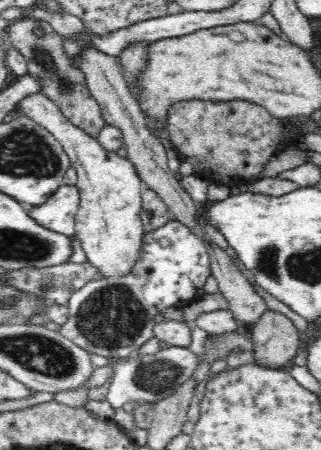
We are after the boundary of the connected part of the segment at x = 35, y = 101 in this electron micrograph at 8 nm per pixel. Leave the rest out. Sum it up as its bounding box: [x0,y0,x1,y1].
[16,92,143,279]

